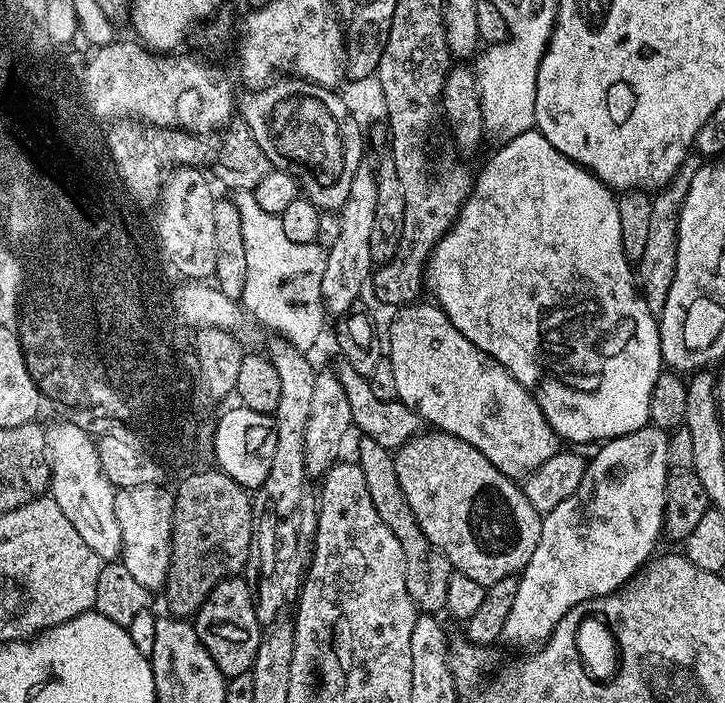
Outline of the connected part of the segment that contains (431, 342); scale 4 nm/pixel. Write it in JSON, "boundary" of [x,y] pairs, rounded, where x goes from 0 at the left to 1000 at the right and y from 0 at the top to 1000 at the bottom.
{"boundary":[[[570,430],[553,437],[535,467],[532,509],[543,521],[543,543],[549,549],[546,568],[578,589],[586,605],[648,629],[648,634],[676,651],[676,657],[681,657],[681,663],[687,663],[687,669],[699,677],[727,679],[735,666],[764,651],[774,642],[775,627],[759,600],[753,600],[732,558],[724,555],[720,543],[714,543],[714,538],[698,526],[698,521],[692,521],[673,501],[659,498],[659,492],[654,492],[643,475],[632,471],[606,435],[596,430],[579,431]]]}

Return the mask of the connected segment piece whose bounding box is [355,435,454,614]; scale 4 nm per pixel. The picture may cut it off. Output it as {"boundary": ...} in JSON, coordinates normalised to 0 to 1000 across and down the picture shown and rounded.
{"boundary":[[[498,619],[495,624],[490,653],[499,669],[499,680],[505,680],[510,708],[516,708],[516,725],[521,725],[521,737],[538,748],[543,765],[549,765],[554,775],[554,794],[560,794],[560,839],[581,872],[611,872],[615,836],[621,834],[626,812],[623,801],[604,777],[599,777],[599,771],[593,771],[593,765],[588,765],[588,760],[582,760],[582,748],[577,748],[571,725],[566,725],[566,714],[560,714],[560,703],[554,703],[554,691],[549,691],[549,669],[543,669],[545,647],[537,639],[521,634],[513,620]]]}

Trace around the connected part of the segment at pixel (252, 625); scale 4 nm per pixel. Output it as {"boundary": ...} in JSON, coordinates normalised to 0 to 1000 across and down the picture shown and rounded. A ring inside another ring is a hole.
{"boundary":[[[335,818],[313,819],[301,828],[268,878],[268,892],[279,919],[284,919],[290,936],[295,936],[301,953],[312,964],[346,957],[361,903],[361,890],[353,878],[350,842],[343,826],[341,831],[337,824]]]}

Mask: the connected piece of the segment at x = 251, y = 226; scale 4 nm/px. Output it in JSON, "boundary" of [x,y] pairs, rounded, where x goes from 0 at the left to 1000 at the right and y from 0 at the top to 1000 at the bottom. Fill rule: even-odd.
{"boundary":[[[352,272],[326,273],[323,289],[334,310],[334,344],[339,349],[339,407],[335,437],[349,457],[377,467],[401,486],[412,501],[423,502],[441,484],[450,457],[444,424],[444,387],[450,384],[452,360],[443,347],[400,344],[389,327],[385,307],[367,304],[356,293]]]}

